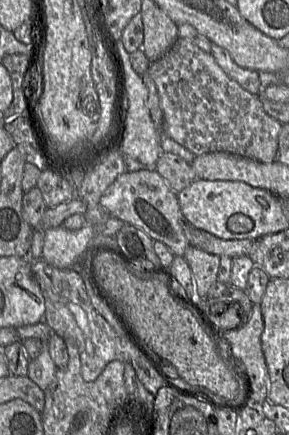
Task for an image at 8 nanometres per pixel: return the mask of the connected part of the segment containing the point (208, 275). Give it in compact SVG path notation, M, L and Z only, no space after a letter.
M191 245L186 248L184 257L194 277L194 298L202 300L217 282L221 257L206 253Z

